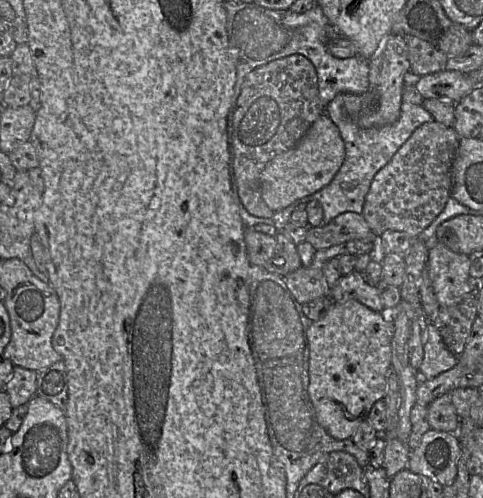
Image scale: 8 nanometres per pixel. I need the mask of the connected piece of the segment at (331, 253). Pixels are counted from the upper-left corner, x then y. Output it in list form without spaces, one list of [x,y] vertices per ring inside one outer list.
[[[378,238],[376,240],[350,240],[326,249],[316,250],[311,263],[284,276],[284,282],[298,303],[311,302],[328,295],[323,275],[323,266],[328,260],[343,254],[355,256],[364,253],[378,254]]]

